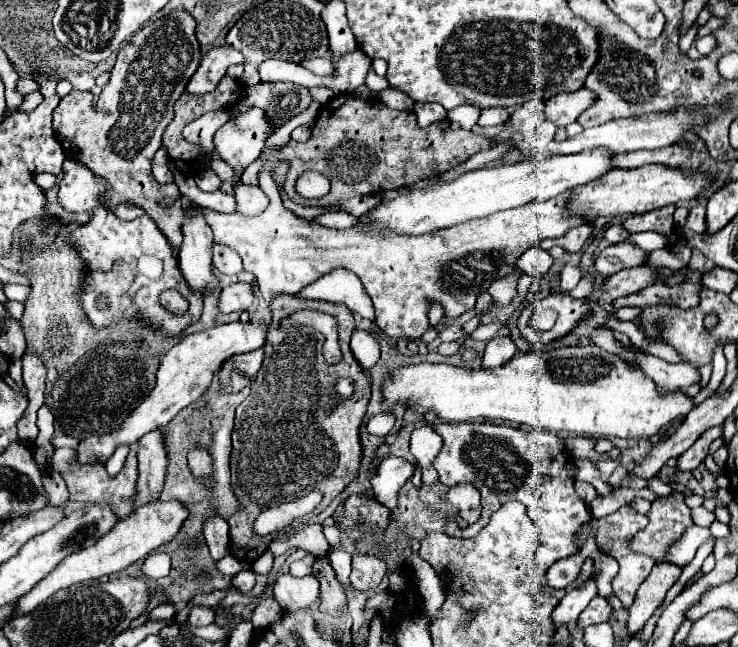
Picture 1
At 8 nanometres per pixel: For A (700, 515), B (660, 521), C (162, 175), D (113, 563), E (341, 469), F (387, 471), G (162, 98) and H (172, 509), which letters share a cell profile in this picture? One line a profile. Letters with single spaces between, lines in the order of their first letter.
A
B
C
D H
E
F
G

